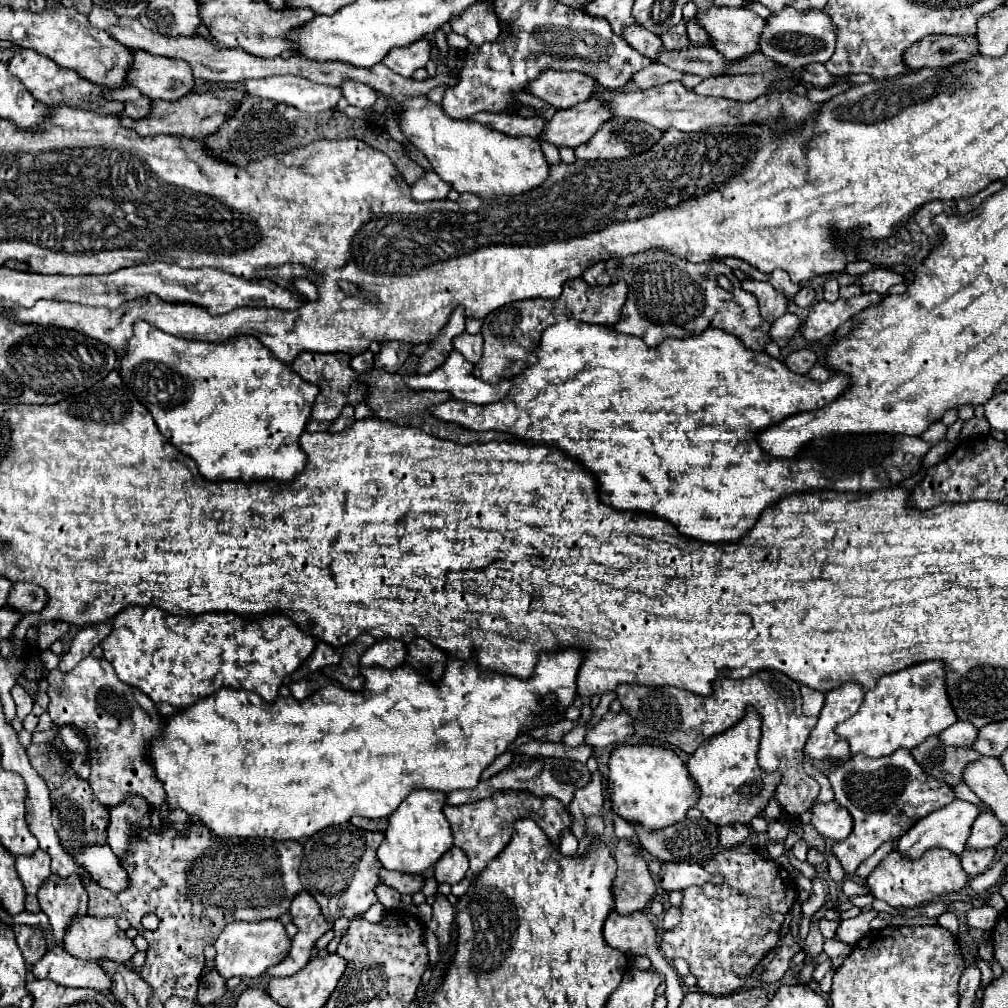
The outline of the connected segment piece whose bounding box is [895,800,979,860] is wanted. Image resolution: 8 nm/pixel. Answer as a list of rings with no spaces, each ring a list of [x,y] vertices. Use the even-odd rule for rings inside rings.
[[[953,800],[949,806],[941,808],[941,810],[935,810],[931,812],[929,816],[917,820],[917,824],[913,824],[913,828],[909,828],[907,834],[901,836],[901,840],[897,842],[895,850],[905,856],[905,858],[911,858],[911,860],[917,860],[923,856],[923,852],[927,850],[933,850],[933,848],[945,848],[953,854],[961,854],[965,850],[965,842],[969,838],[969,832],[971,832],[971,824],[973,820],[977,818],[979,814],[979,808],[973,806],[971,802],[965,802],[965,800]]]

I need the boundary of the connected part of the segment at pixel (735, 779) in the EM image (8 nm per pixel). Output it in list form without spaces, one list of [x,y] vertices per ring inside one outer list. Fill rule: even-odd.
[[[753,708],[747,710],[745,718],[729,728],[727,732],[709,738],[705,744],[701,744],[695,754],[691,754],[687,762],[689,774],[699,784],[701,796],[697,802],[697,808],[703,812],[703,816],[717,824],[749,824],[751,818],[759,816],[767,802],[773,798],[773,792],[781,784],[781,774],[767,774],[761,772],[757,766],[757,746],[761,738],[761,718]]]

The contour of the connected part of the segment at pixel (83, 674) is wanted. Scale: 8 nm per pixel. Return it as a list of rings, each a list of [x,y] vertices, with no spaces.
[[[93,656],[81,660],[81,664],[71,672],[61,672],[59,668],[51,670],[47,674],[47,682],[47,712],[53,724],[73,724],[87,736],[91,760],[89,784],[95,796],[111,808],[131,796],[141,796],[151,808],[159,808],[165,800],[165,792],[153,768],[145,760],[145,746],[161,732],[163,720],[155,712],[149,696],[129,684],[123,684],[115,674],[113,664],[105,658]]]

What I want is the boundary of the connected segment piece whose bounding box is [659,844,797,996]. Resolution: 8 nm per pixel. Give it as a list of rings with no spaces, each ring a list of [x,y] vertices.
[[[739,844],[733,848],[725,848],[719,854],[715,854],[713,860],[709,860],[704,865],[706,871],[711,874],[723,874],[721,884],[707,882],[703,886],[693,886],[683,890],[683,918],[681,922],[673,928],[667,930],[661,936],[659,948],[667,956],[667,960],[683,958],[689,964],[691,974],[697,976],[699,988],[705,994],[717,994],[717,996],[727,996],[743,988],[747,978],[761,966],[761,962],[773,954],[773,950],[779,948],[781,942],[781,926],[791,910],[791,906],[797,902],[797,892],[795,892],[795,880],[789,876],[785,868],[777,868],[775,860],[765,860],[759,852],[755,852],[747,844]]]

